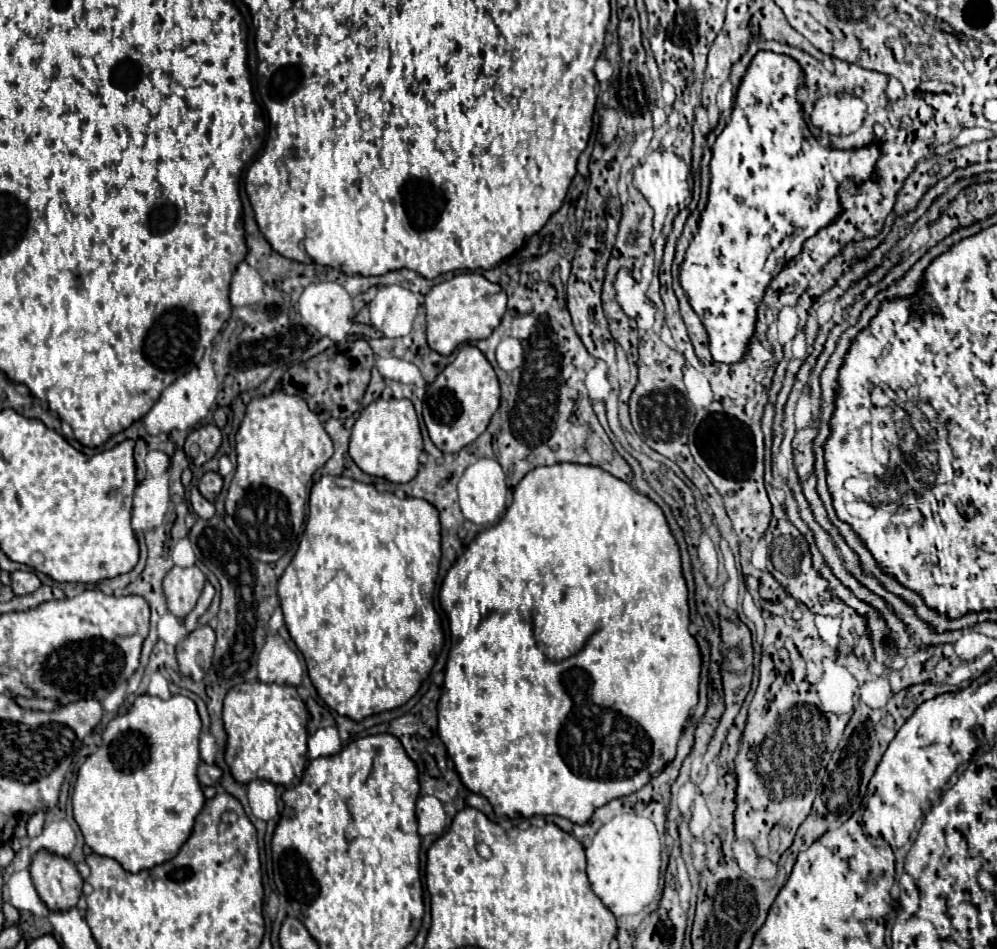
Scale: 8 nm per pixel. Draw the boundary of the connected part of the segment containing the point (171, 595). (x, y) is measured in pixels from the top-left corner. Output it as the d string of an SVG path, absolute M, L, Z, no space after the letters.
M172 567L164 577L168 611L178 619L184 619L194 609L204 581L206 577L198 567Z

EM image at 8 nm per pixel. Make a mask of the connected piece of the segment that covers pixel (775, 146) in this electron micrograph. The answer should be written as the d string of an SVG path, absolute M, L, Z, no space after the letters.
M758 51L754 55L754 59L750 61L746 75L740 81L736 99L734 99L734 109L730 115L730 121L726 123L726 127L722 129L722 133L716 137L714 147L712 147L712 161L710 161L710 189L708 189L708 203L706 209L700 215L698 221L698 231L694 233L690 247L686 251L686 257L680 265L680 285L688 295L688 301L692 305L692 309L696 311L696 315L700 317L706 333L708 333L708 341L710 341L710 353L714 357L714 361L718 363L738 363L744 359L750 339L756 333L756 317L758 317L758 303L764 297L764 291L768 289L770 281L784 269L786 263L794 261L794 257L802 251L802 245L806 239L810 239L812 235L816 235L820 229L832 225L832 221L836 219L836 215L840 213L840 199L838 199L838 187L844 181L852 181L854 185L862 185L866 181L878 181L876 175L876 161L880 159L880 143L870 143L866 147L858 147L858 149L848 149L848 151L840 151L840 149L832 149L832 147L824 147L820 145L820 141L810 133L804 115L802 115L802 103L798 101L796 93L798 89L804 87L804 71L798 65L798 61L794 61L788 55L778 55L772 51Z

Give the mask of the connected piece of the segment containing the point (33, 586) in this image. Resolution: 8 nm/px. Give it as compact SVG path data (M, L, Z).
M14 571L12 573L12 589L16 595L28 595L34 593L40 587L40 579L34 571Z

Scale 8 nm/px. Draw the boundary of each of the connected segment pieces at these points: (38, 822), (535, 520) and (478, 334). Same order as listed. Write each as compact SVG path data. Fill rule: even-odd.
M38 811L38 813L34 813L34 815L28 819L28 827L26 827L26 829L28 829L28 839L40 835L40 833L42 833L42 825L44 825L44 813Z
M554 463L528 471L516 485L514 501L504 517L496 525L480 531L466 553L458 557L446 573L440 587L440 605L450 619L452 647L446 663L442 697L438 701L438 735L462 783L472 793L484 795L496 815L506 815L510 819L560 815L572 823L586 825L598 807L642 789L654 773L660 773L676 757L676 745L684 731L684 723L698 703L702 657L694 635L688 633L688 587L682 575L678 543L668 527L664 511L630 483L596 465L580 463Z
M460 273L440 285L434 285L426 295L424 307L428 345L440 355L450 355L462 343L488 339L492 335L506 311L506 293L498 283L488 281L480 273Z

